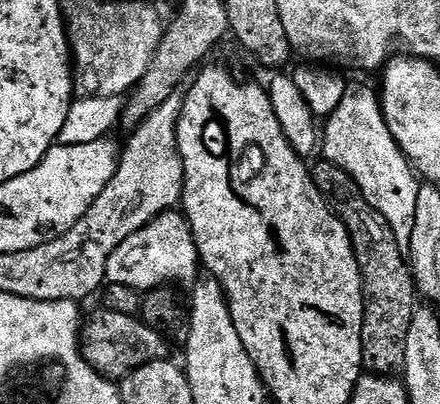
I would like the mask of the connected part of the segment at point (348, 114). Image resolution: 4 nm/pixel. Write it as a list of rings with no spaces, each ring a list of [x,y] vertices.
[[[354,84],[348,85],[347,91],[341,98],[340,104],[337,106],[336,110],[330,114],[330,117],[326,119],[325,124],[327,124],[327,131],[324,129],[321,134],[321,154],[323,150],[322,157],[326,161],[337,164],[337,168],[341,168],[344,172],[357,184],[357,188],[363,193],[363,199],[370,204],[370,206],[377,212],[381,212],[381,216],[385,216],[385,220],[393,228],[393,236],[397,240],[397,248],[401,248],[405,252],[411,249],[411,237],[413,236],[413,220],[415,219],[415,213],[417,212],[417,192],[421,185],[420,179],[417,177],[414,170],[411,169],[411,163],[408,162],[407,158],[401,152],[401,148],[393,140],[393,136],[389,132],[389,128],[385,124],[383,119],[383,107],[381,105],[380,99],[375,98],[366,90],[363,86],[354,86]]]

